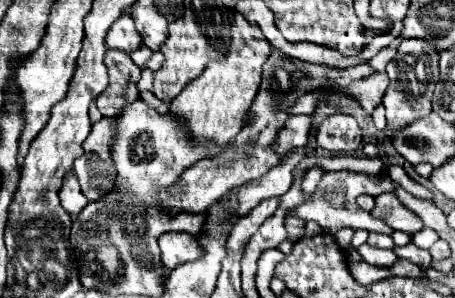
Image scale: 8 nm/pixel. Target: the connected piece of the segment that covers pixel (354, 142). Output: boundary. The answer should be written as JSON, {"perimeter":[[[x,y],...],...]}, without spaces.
{"perimeter":[[[344,113],[326,117],[313,132],[318,145],[332,153],[354,153],[362,145],[362,131],[356,119]]]}

